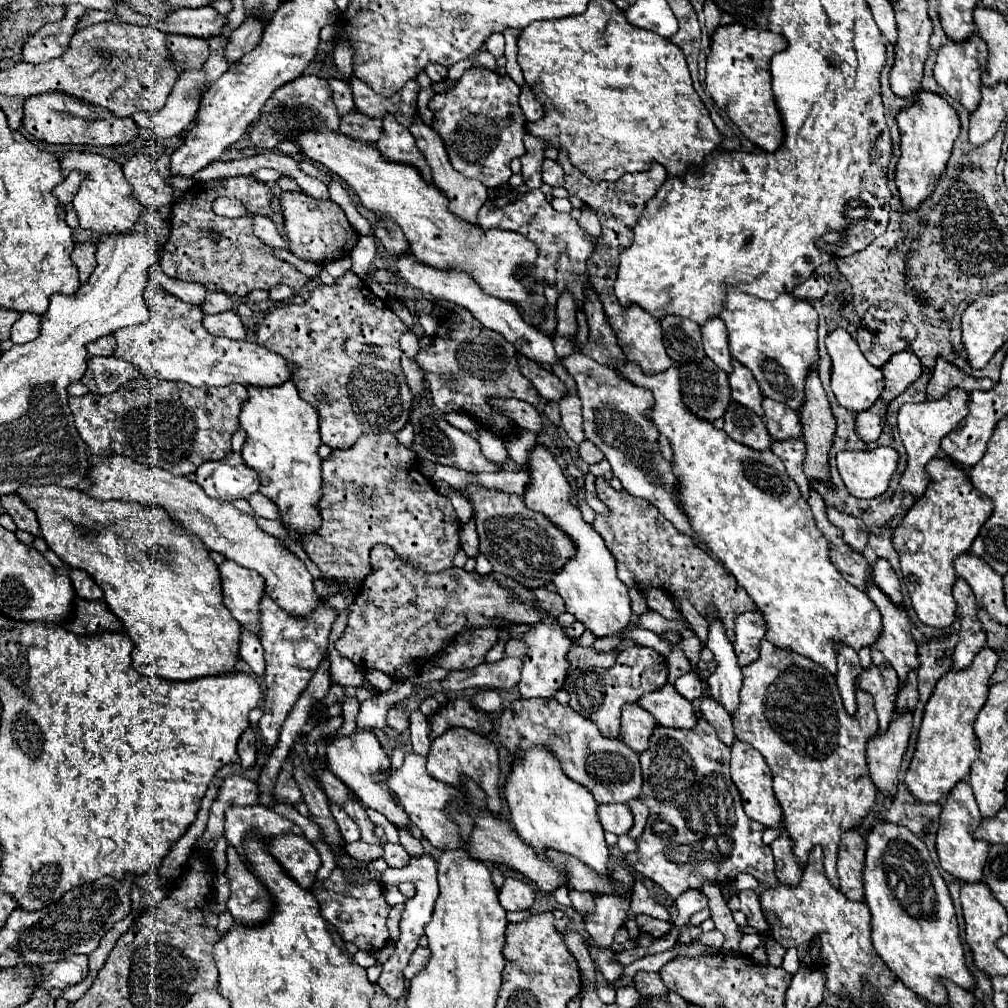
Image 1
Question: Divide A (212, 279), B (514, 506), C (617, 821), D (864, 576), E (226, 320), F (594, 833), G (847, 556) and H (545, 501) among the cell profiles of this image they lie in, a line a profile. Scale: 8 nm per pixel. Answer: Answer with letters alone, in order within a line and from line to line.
A
B
C
D G
E
F
H

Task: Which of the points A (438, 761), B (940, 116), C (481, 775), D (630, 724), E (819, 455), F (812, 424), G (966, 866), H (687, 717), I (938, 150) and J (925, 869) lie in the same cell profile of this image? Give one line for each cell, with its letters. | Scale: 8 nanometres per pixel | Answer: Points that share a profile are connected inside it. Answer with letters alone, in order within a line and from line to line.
A C
B I
D
E F
G
H
J

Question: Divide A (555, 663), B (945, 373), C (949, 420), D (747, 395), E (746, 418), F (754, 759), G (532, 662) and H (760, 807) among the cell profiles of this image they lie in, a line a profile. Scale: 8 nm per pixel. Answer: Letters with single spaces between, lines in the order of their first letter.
A G
B
C
D
E
F H

